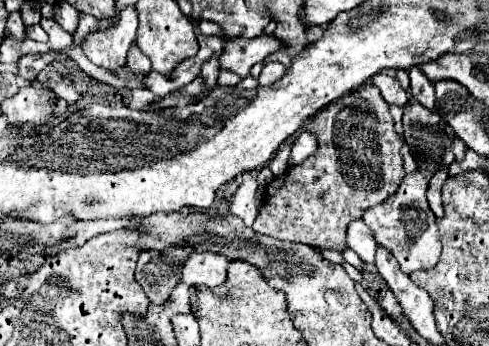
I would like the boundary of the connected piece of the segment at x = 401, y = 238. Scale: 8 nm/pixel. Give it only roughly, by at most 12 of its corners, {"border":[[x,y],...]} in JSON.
{"border":[[418,169],[364,213],[402,273],[432,269],[442,245]]}

